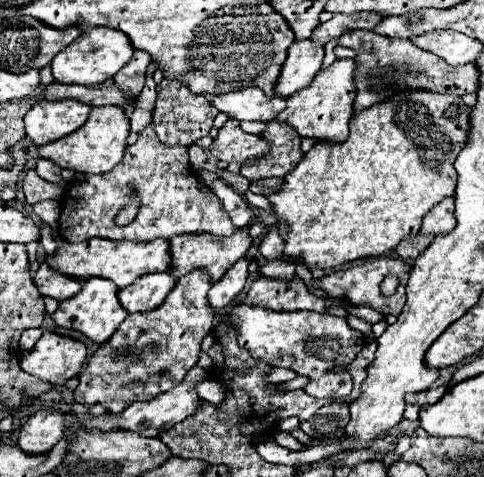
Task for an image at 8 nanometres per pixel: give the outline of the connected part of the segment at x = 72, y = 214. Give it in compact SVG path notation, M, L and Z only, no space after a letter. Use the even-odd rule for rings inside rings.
M146 126L138 140L126 148L124 158L114 170L86 176L86 180L70 182L64 192L58 234L66 242L86 242L94 236L108 240L136 240L150 242L156 238L170 240L178 234L214 234L230 236L238 230L218 196L196 176L188 160L186 146L166 146L160 142L154 126ZM130 186L136 188L142 206L136 220L124 228L116 226L116 214L130 200Z

